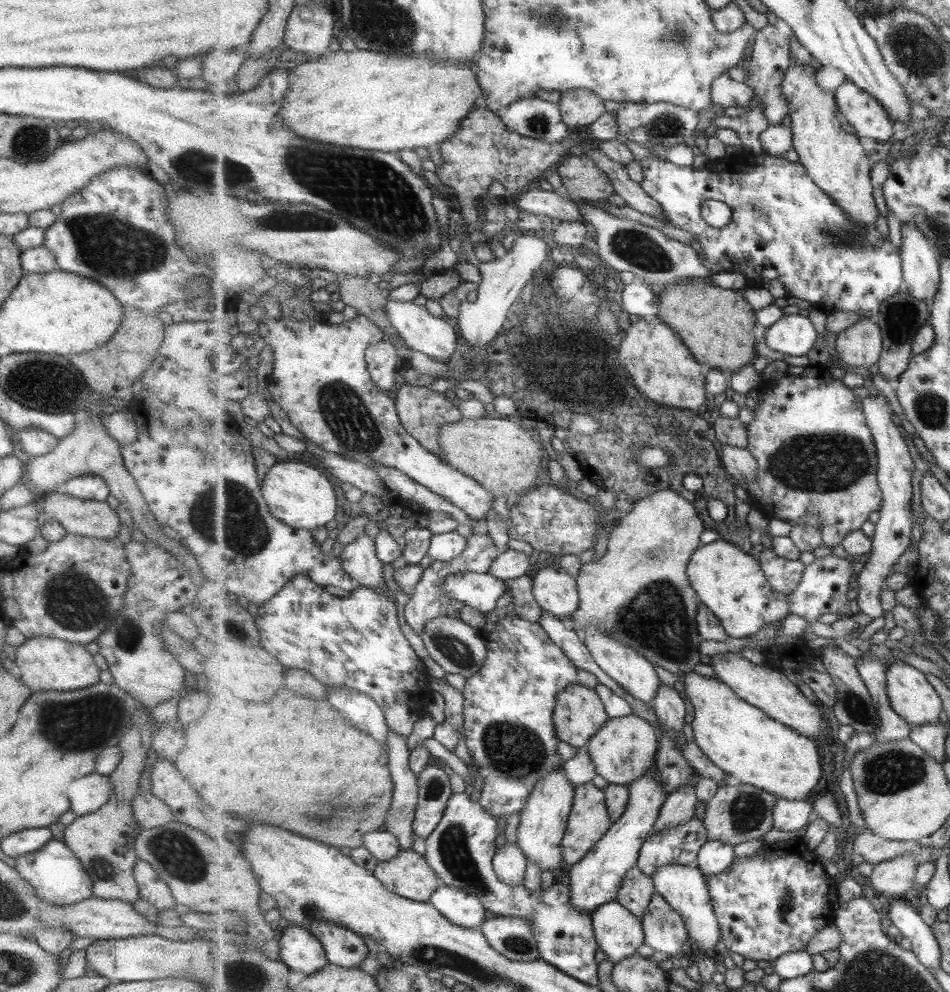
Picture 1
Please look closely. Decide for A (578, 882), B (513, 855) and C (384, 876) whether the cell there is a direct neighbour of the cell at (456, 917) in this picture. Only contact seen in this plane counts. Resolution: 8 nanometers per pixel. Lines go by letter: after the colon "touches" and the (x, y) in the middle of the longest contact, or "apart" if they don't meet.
A: apart
B: apart
C: touches (434, 891)

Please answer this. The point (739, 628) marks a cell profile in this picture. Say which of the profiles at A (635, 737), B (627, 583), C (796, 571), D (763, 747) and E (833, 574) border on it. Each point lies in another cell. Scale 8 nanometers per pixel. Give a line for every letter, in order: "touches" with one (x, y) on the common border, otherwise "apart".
A: apart
B: touches (689, 577)
C: touches (769, 581)
D: apart
E: touches (788, 604)

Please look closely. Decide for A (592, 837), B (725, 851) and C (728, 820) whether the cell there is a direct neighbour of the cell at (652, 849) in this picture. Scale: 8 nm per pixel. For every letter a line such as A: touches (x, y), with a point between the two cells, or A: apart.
A: apart
B: touches (699, 853)
C: touches (706, 830)

